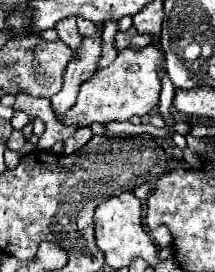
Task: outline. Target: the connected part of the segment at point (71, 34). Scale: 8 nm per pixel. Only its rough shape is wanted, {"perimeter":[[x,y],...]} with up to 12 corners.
{"perimeter":[[74,16],[54,26],[60,40],[74,50],[82,36],[78,34]]}

